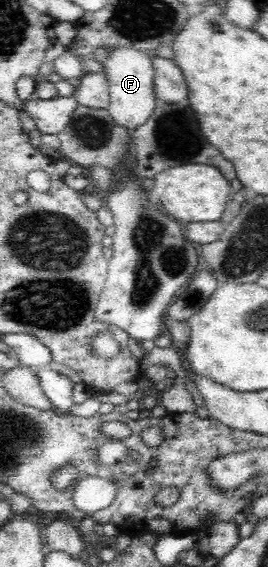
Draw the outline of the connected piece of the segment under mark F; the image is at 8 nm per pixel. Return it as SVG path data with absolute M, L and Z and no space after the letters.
M113 48L110 57L103 63L103 74L109 81L110 101L106 108L113 120L130 132L140 128L155 112L153 54L136 48Z

